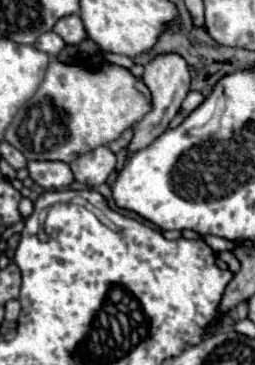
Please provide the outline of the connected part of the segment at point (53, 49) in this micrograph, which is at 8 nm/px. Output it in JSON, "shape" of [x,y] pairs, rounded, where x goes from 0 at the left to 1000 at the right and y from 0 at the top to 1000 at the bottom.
{"shape":[[[184,85],[184,90],[169,90],[169,96],[137,112],[137,129],[145,129],[153,140],[176,140],[176,145],[200,151],[200,156],[224,156],[224,151],[239,145],[239,134],[255,129],[255,112],[247,112],[224,90]]]}

